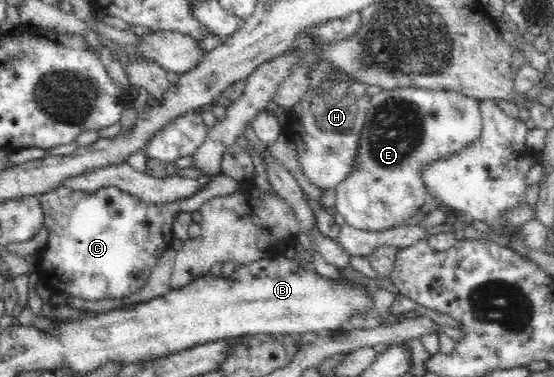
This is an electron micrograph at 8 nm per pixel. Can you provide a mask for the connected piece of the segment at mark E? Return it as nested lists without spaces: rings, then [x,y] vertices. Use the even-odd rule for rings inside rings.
[[[403,86],[390,90],[382,90],[378,94],[374,94],[370,98],[370,106],[365,118],[365,123],[361,128],[360,136],[358,137],[358,144],[355,154],[354,162],[351,164],[349,173],[335,186],[336,202],[335,208],[338,214],[345,218],[345,224],[359,230],[366,230],[372,232],[386,231],[392,228],[404,227],[408,225],[408,220],[420,213],[420,208],[426,204],[432,197],[428,187],[424,184],[424,177],[422,177],[422,170],[436,162],[436,160],[444,160],[452,154],[458,154],[460,150],[468,148],[472,142],[476,142],[480,138],[482,132],[482,117],[479,111],[479,101],[475,98],[470,98],[462,93],[447,90],[434,90],[430,88],[420,88],[417,86]]]

